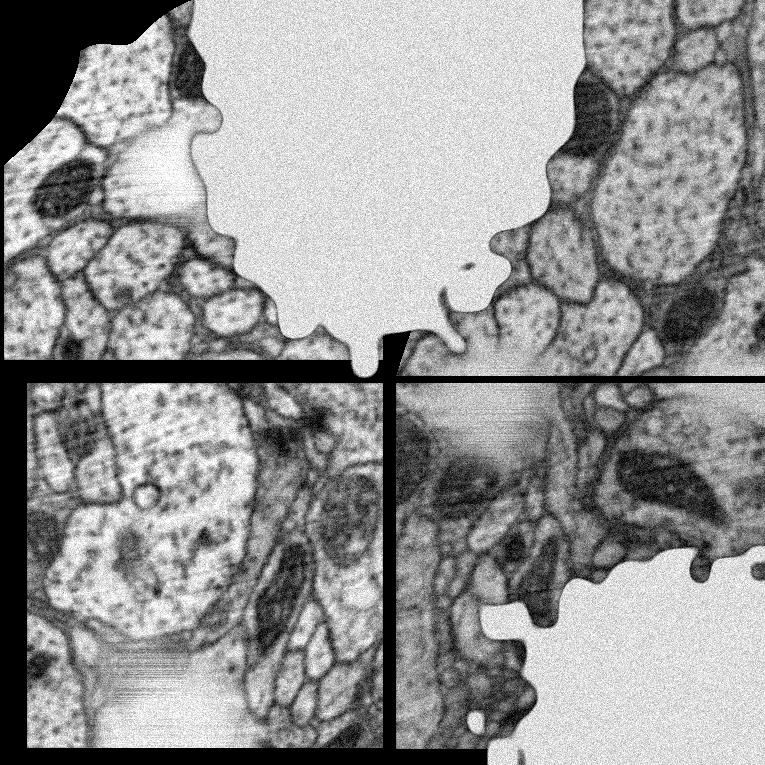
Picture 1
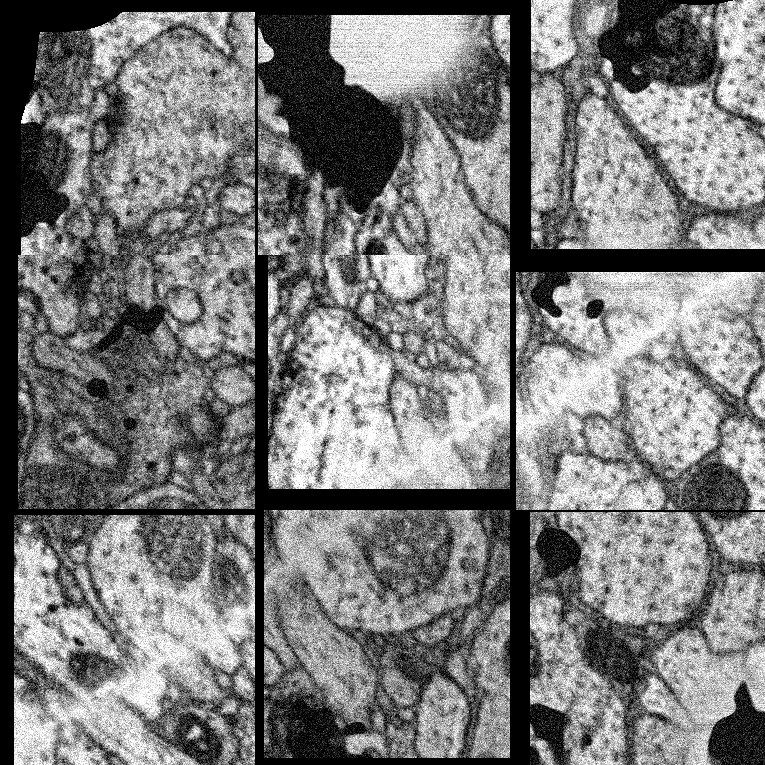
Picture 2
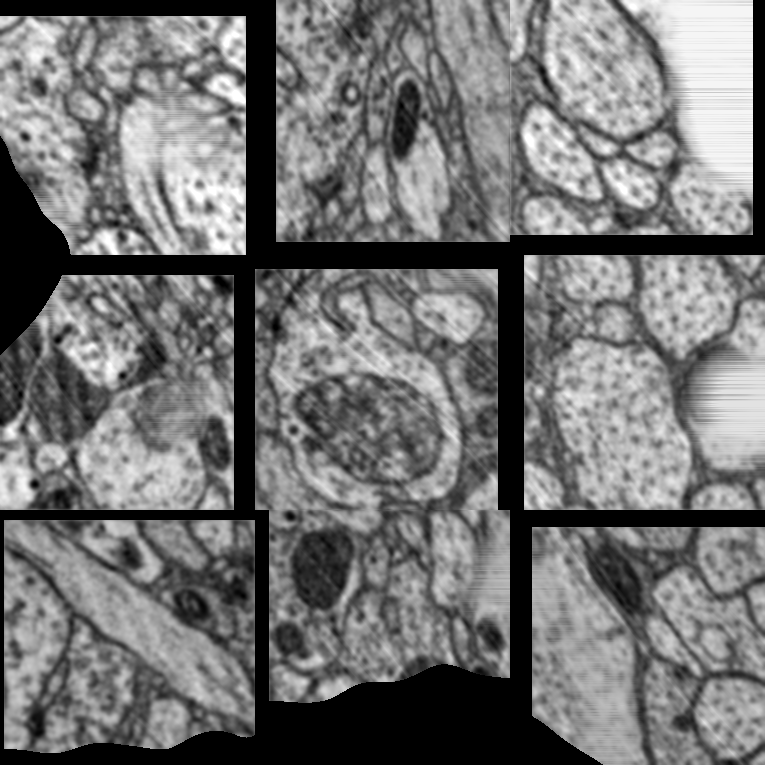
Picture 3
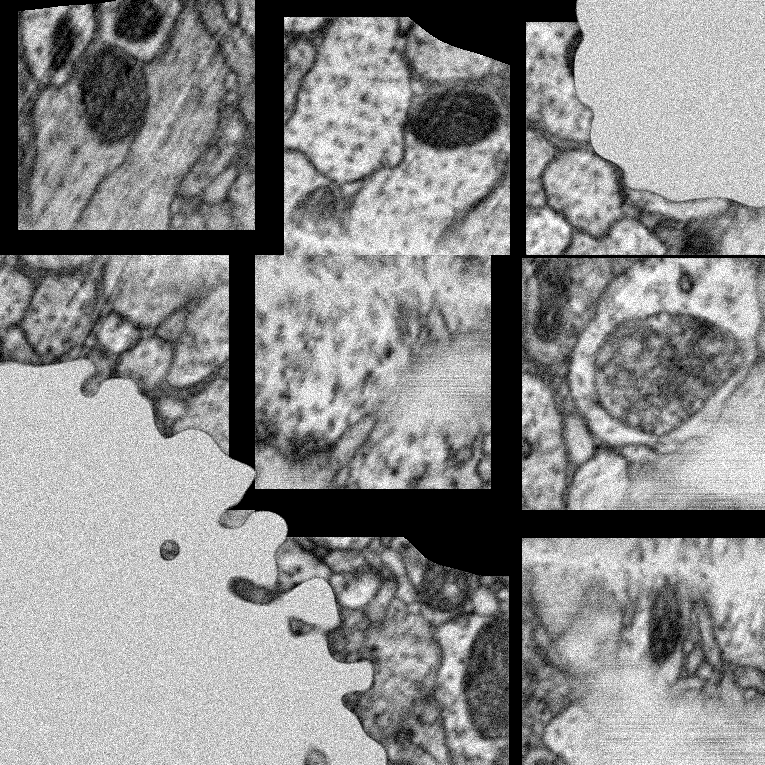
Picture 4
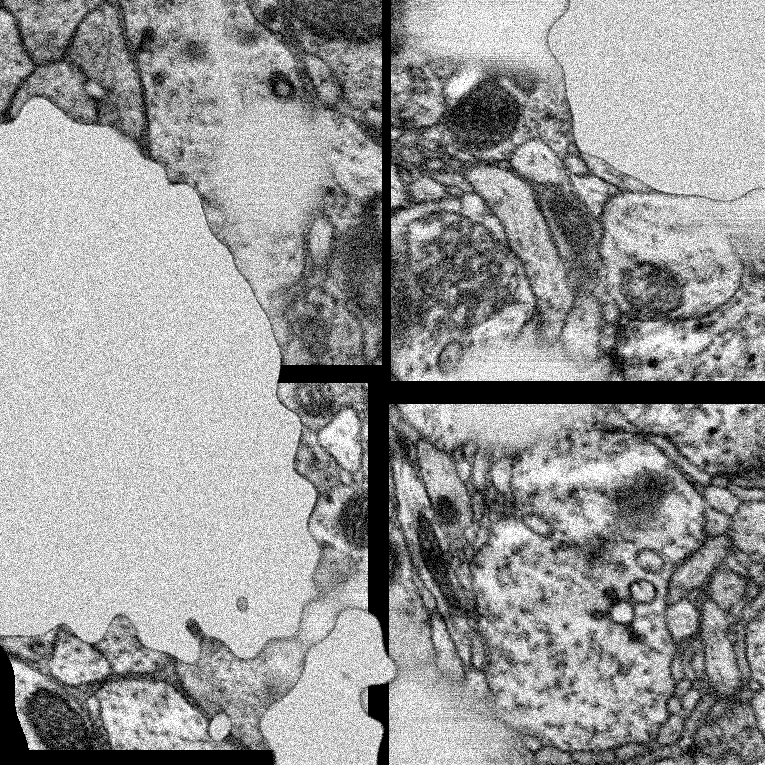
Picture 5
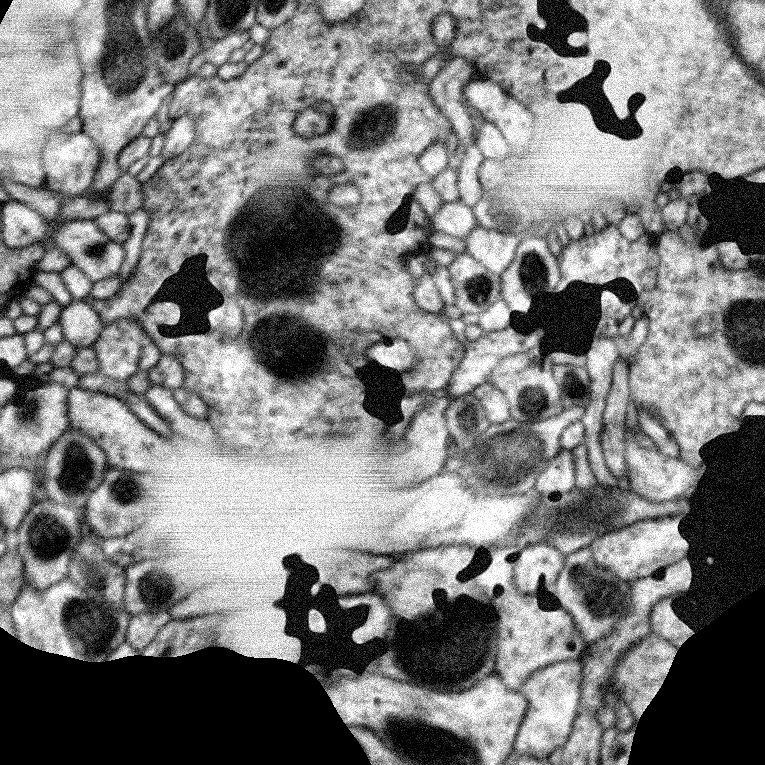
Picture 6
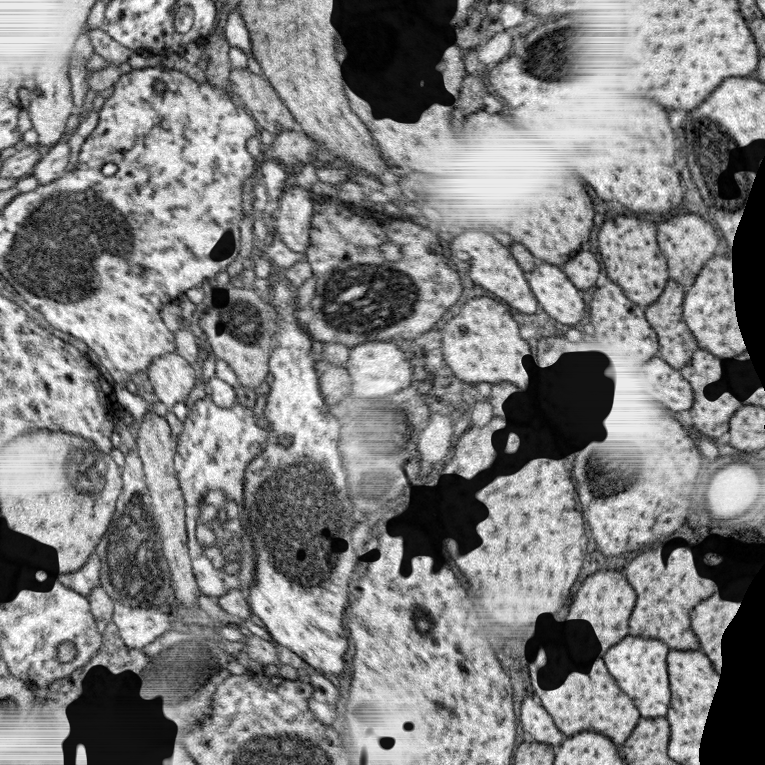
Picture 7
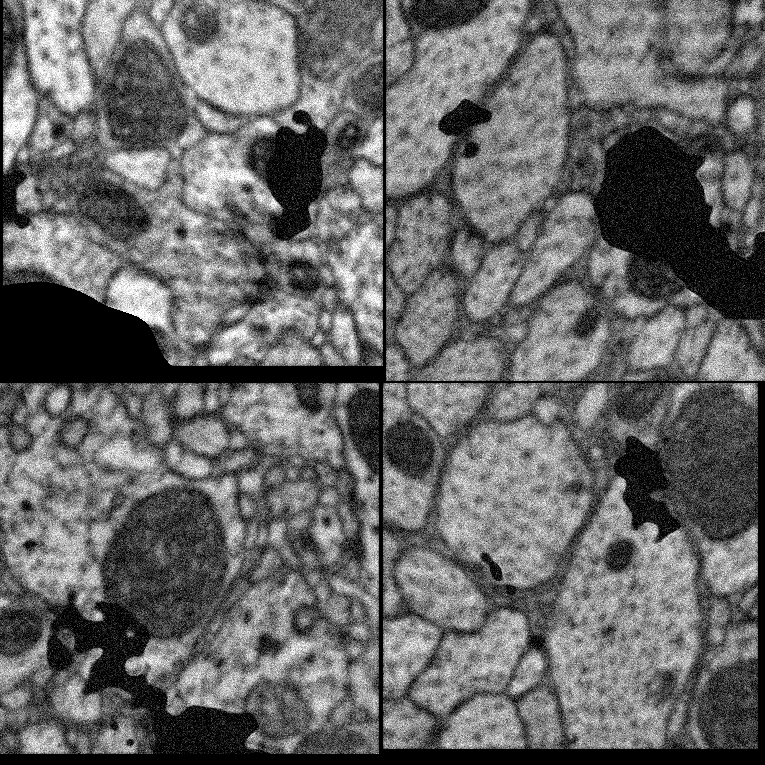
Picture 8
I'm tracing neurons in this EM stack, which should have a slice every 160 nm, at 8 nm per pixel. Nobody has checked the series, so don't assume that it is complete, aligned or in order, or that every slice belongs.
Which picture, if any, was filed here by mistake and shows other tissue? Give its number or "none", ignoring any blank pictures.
6

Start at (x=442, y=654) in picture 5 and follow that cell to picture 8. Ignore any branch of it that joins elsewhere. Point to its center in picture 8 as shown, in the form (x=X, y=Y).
(x=737, y=176)

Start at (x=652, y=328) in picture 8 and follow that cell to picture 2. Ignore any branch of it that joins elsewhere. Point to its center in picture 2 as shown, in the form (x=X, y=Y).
(x=463, y=393)

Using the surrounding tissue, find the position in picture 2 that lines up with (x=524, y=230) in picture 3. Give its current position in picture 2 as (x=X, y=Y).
(x=534, y=376)

